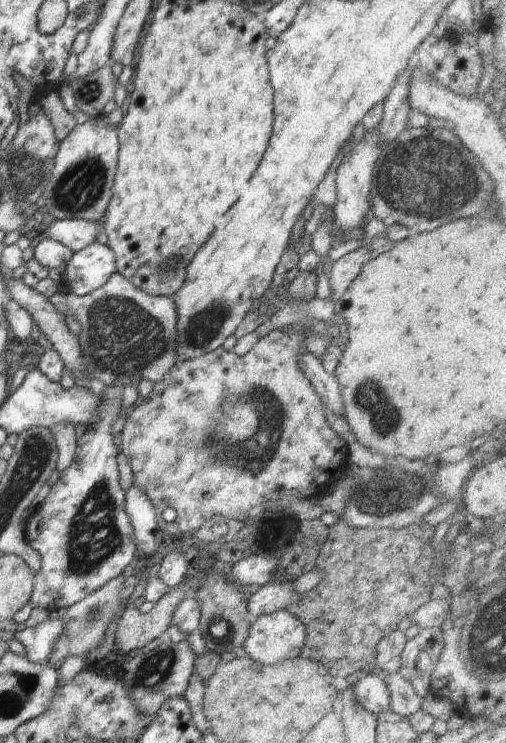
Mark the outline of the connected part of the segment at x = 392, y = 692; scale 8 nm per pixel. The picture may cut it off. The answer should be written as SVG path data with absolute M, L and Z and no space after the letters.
M390 673L383 680L390 698L390 709L403 717L409 717L420 711L423 700L416 694L414 687L398 673Z

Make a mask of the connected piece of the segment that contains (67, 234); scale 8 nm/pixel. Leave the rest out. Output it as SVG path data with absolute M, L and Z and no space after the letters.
M85 219L50 220L48 237L78 253L91 246L95 241L102 240L101 227L94 221Z

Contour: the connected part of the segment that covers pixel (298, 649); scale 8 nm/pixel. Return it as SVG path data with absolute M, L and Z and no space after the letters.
M281 609L252 620L241 652L258 664L275 665L280 661L300 656L305 648L306 639L307 628L303 621L298 620L298 617L293 615L291 609Z

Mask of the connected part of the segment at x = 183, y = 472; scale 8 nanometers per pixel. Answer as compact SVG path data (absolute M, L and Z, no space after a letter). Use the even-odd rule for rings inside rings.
M300 321L292 326L272 331L264 337L260 337L252 350L245 356L238 357L236 354L218 348L206 355L191 359L190 361L178 360L165 375L165 379L154 383L154 389L150 392L148 400L144 400L140 406L136 404L134 410L128 414L128 419L117 437L120 442L120 451L126 456L128 464L134 475L133 484L143 490L143 494L153 504L158 526L167 534L169 539L178 536L186 537L197 531L204 523L213 522L215 517L226 517L243 521L254 506L265 504L266 501L277 501L278 499L314 498L324 496L331 486L342 481L345 470L350 464L347 444L342 440L326 422L325 406L320 396L314 391L312 384L301 372L297 357L307 351L305 345L297 340L303 339L303 332L308 331L314 321ZM165 508L174 508L177 519L173 523L167 523L161 514Z

